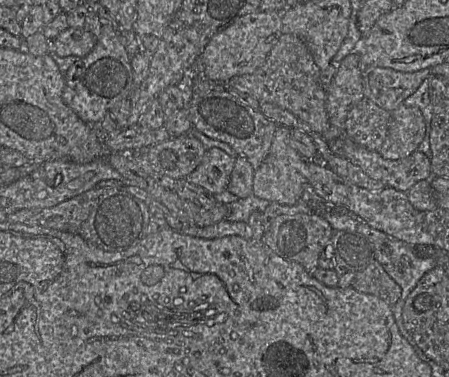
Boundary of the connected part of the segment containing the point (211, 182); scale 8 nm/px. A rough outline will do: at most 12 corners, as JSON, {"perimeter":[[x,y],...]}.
{"perimeter":[[208,149],[186,178],[212,194],[227,189],[234,159]]}

